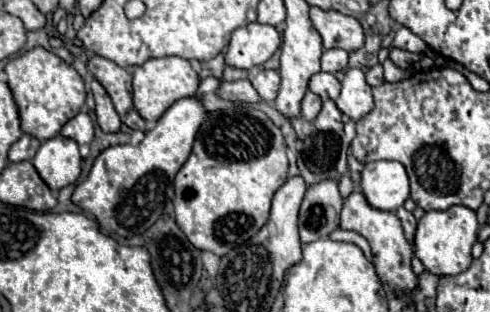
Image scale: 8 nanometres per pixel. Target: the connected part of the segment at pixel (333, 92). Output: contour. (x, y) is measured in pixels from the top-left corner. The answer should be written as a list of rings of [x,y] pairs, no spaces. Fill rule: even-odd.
[[[319,72],[311,78],[309,82],[309,90],[315,92],[317,96],[321,96],[323,100],[331,98],[331,100],[337,100],[339,92],[341,92],[341,82],[333,76],[333,74],[327,74],[327,72]]]

